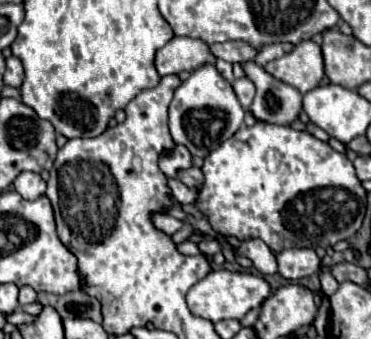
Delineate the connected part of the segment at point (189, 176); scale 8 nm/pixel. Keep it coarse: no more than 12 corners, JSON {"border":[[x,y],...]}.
{"border":[[192,166],[178,178],[194,190],[202,190],[204,174]]}

